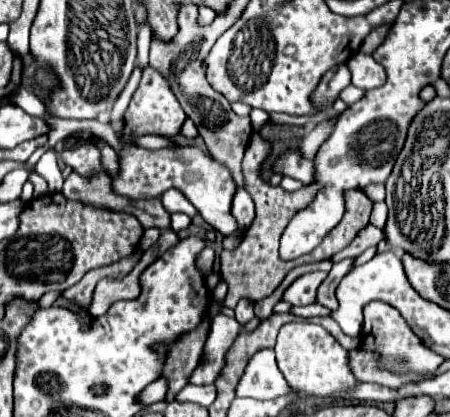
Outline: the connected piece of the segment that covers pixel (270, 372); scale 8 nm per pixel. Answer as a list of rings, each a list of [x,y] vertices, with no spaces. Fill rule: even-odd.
[[[259,349],[251,361],[247,363],[235,395],[237,397],[253,397],[253,399],[277,399],[287,395],[287,381],[277,369],[275,351],[273,349]]]

